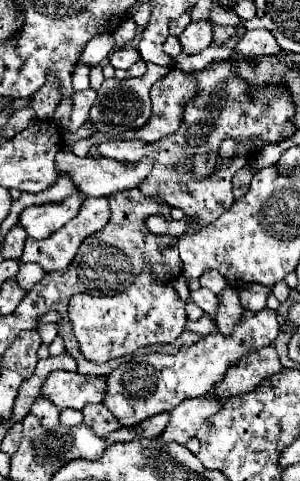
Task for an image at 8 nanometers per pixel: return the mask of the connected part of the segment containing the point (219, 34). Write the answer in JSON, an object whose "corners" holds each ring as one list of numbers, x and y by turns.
{"corners":[[213,24,213,44,217,46,223,46,229,38,237,36,237,30,233,26,219,26,219,24]]}

